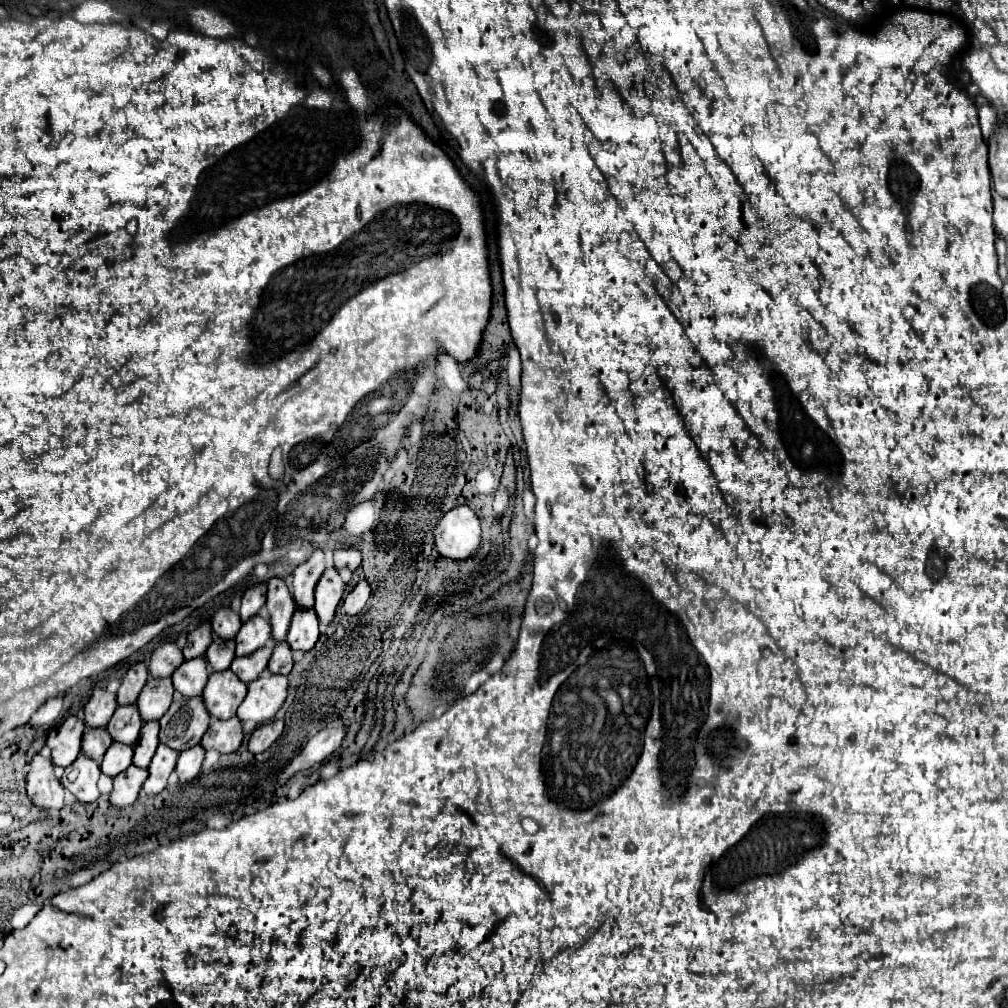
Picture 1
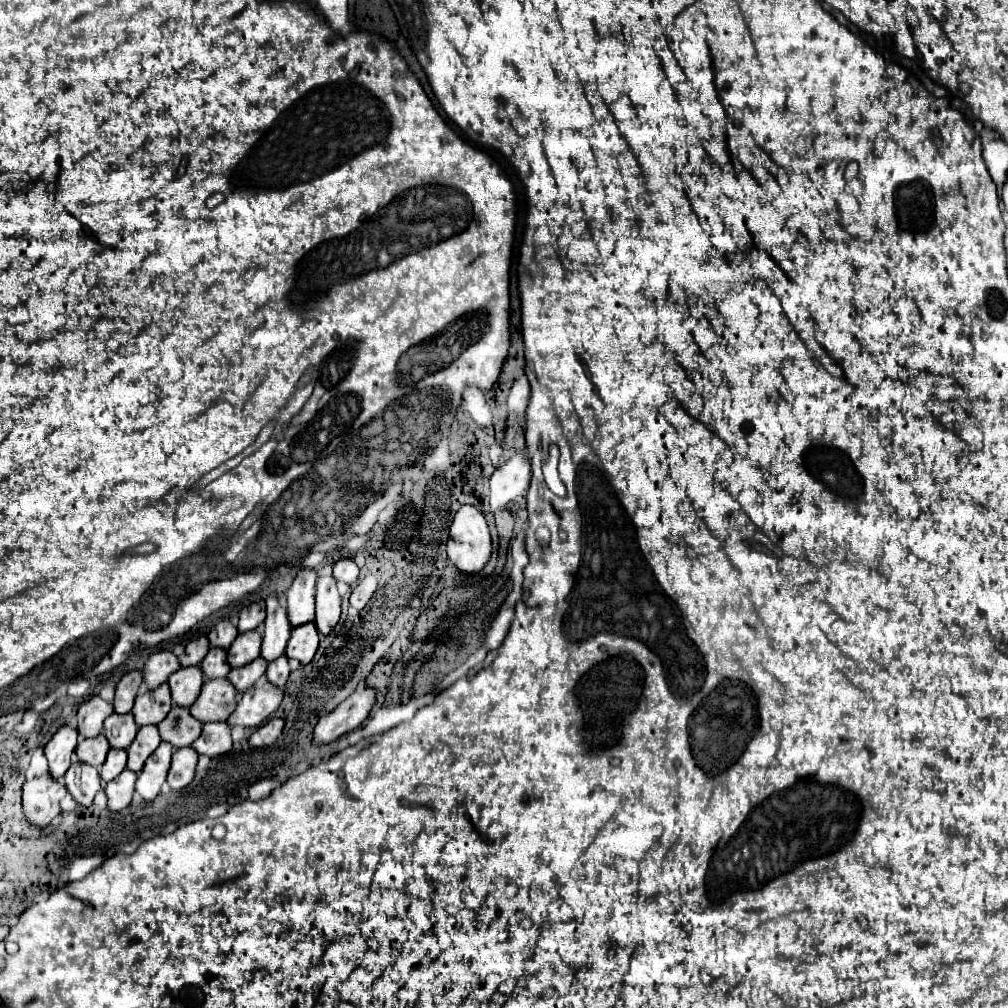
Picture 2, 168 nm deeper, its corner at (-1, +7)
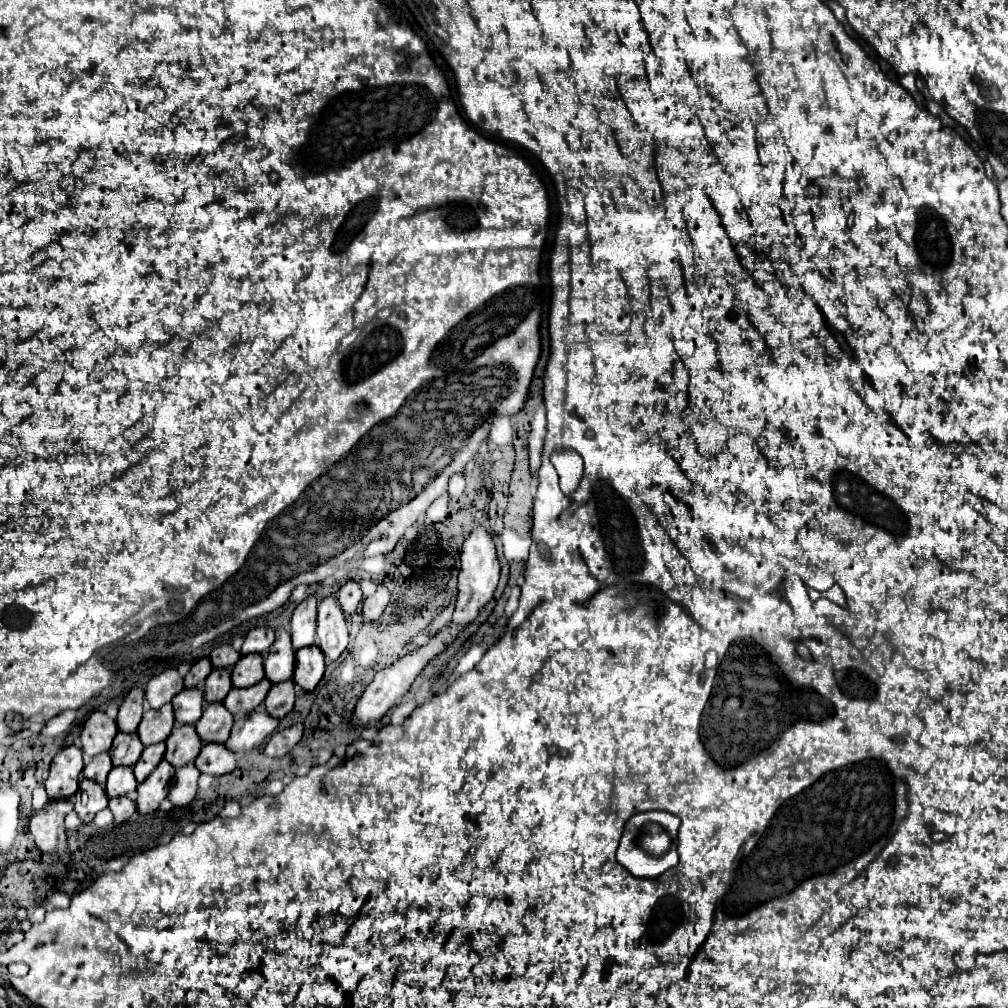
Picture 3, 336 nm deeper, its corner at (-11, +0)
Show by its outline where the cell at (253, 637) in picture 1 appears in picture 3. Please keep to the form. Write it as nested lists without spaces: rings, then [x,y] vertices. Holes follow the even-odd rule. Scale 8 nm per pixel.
[[[260,654],[242,656],[232,668],[232,684],[236,688],[246,688],[264,678],[264,658]]]

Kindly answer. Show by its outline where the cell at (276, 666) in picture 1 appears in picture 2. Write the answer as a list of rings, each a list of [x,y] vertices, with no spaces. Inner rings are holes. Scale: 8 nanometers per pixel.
[[[282,655],[278,657],[276,661],[268,663],[268,671],[266,671],[266,679],[276,685],[276,687],[284,687],[286,681],[288,681],[288,675],[290,675],[290,669],[288,669],[288,657]]]

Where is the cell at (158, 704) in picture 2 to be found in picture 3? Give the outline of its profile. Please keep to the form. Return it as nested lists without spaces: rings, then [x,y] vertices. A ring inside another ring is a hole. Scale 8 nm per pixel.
[[[164,704],[164,708],[150,708],[144,712],[144,718],[138,726],[138,736],[144,746],[164,742],[174,726],[174,710],[172,704]]]

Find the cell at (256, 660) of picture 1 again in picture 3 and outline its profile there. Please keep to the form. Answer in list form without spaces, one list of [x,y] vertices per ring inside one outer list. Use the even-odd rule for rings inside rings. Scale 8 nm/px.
[[[262,678],[258,684],[250,686],[250,688],[232,688],[228,692],[228,696],[224,698],[224,706],[234,716],[240,714],[240,712],[256,710],[262,704],[262,700],[266,698],[270,686],[272,686],[272,682],[268,682],[268,678]]]

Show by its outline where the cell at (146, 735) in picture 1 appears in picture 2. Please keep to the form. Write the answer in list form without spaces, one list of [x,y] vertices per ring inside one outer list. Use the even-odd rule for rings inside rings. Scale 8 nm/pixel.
[[[146,725],[138,729],[136,739],[128,747],[128,769],[138,773],[144,765],[144,761],[150,757],[150,753],[160,745],[160,735],[154,725]]]

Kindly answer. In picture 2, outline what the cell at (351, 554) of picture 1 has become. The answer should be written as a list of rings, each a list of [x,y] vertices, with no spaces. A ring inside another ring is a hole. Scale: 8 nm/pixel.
[[[342,559],[334,563],[334,579],[342,581],[346,585],[352,585],[358,579],[358,565],[352,559]]]

